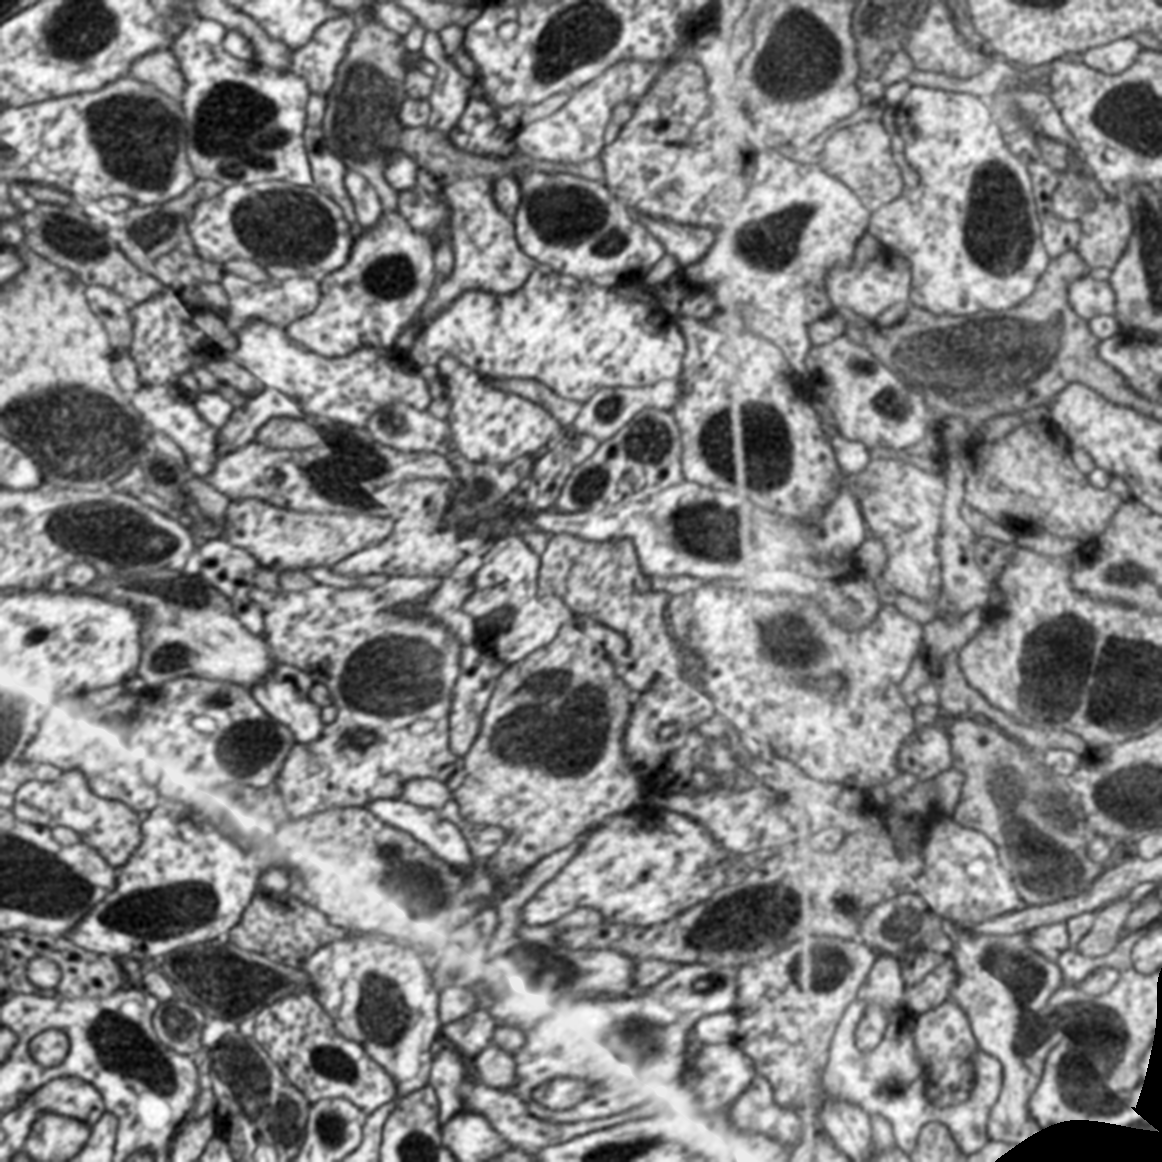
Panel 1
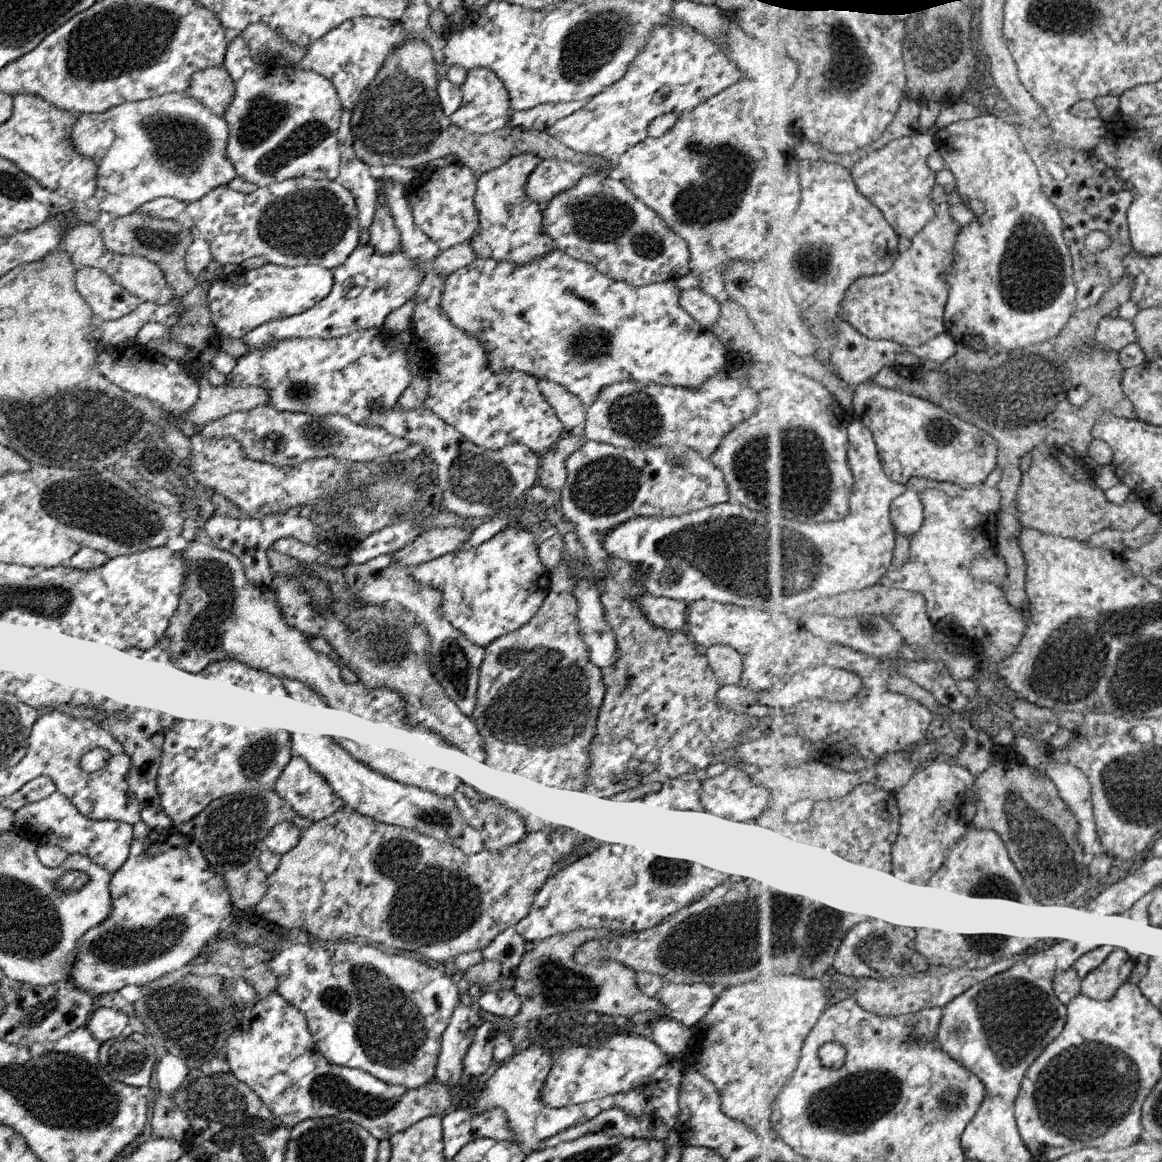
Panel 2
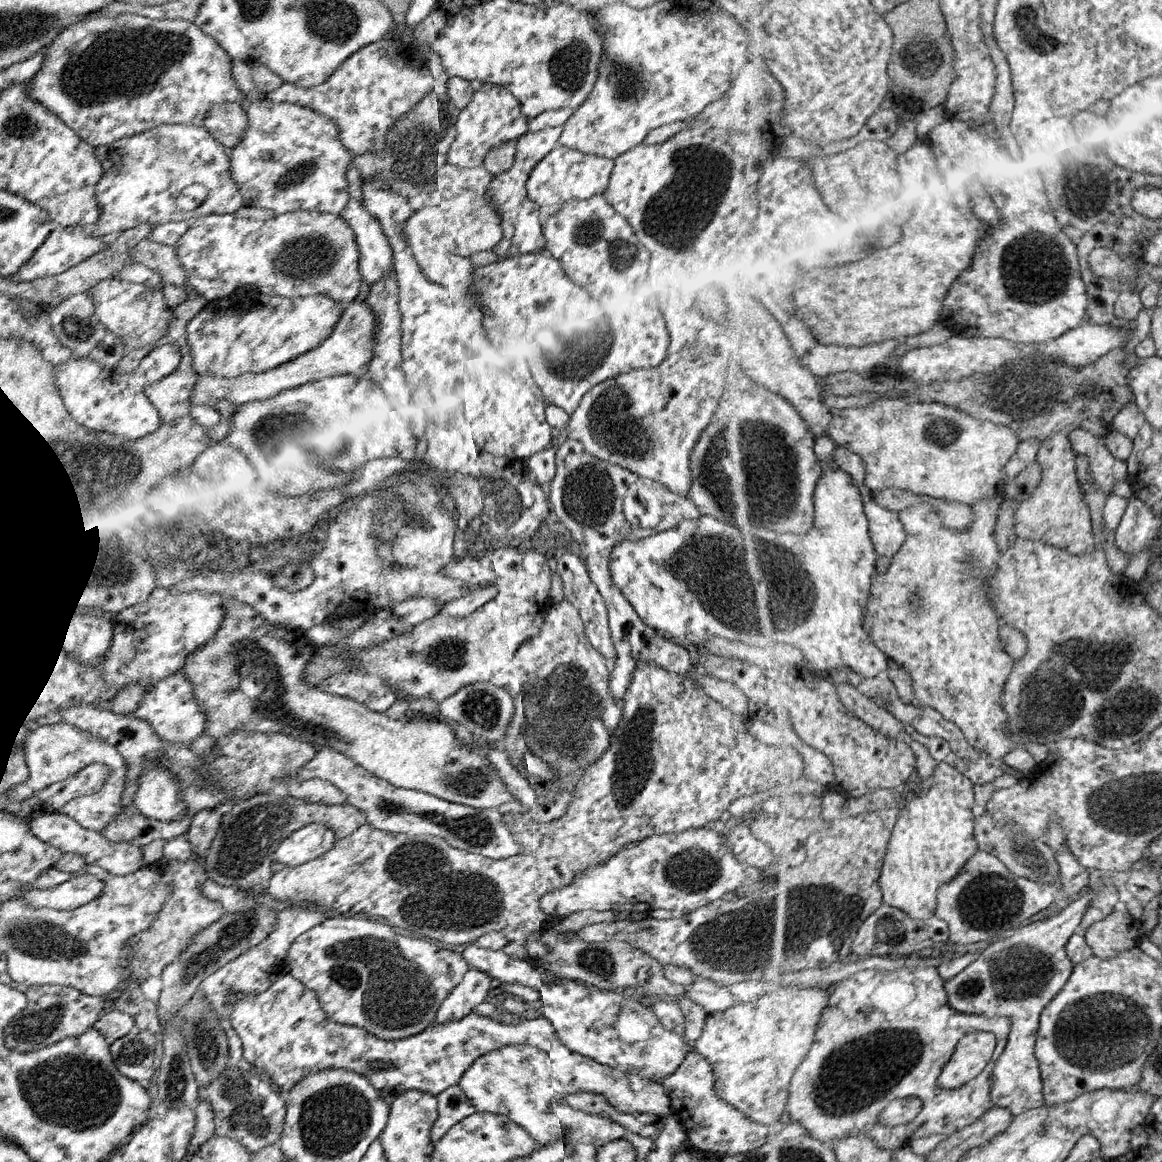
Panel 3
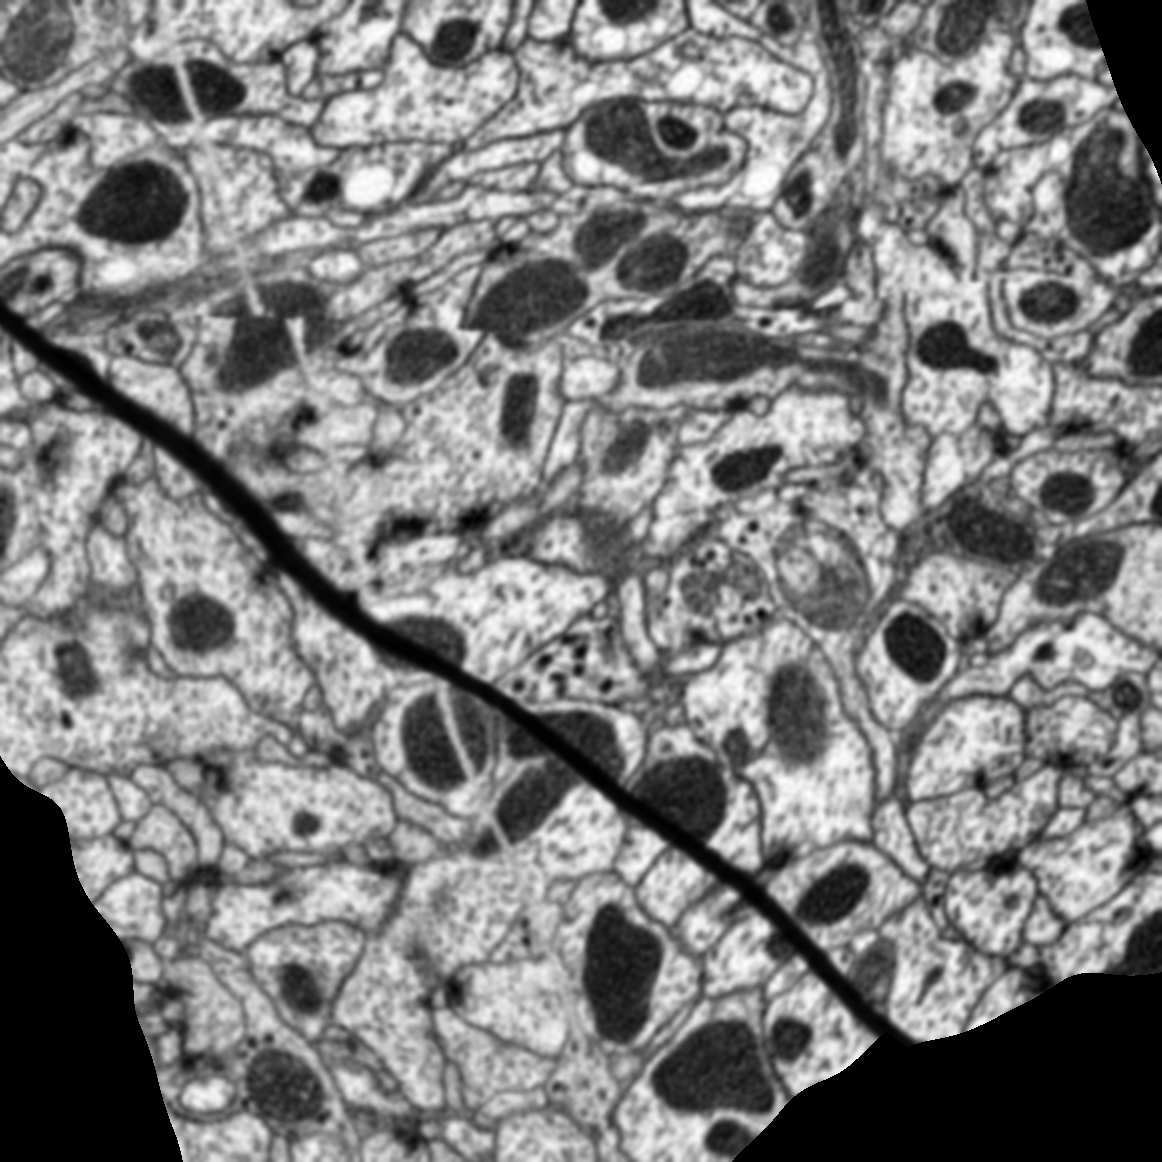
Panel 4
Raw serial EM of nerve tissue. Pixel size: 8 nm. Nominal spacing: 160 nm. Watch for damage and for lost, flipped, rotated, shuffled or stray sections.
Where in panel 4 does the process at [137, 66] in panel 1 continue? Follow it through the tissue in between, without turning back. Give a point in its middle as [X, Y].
[1042, 926]

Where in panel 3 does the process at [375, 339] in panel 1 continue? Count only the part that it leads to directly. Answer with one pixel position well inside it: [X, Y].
[347, 351]

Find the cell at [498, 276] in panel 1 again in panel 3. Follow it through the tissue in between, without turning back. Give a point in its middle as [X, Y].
[521, 232]

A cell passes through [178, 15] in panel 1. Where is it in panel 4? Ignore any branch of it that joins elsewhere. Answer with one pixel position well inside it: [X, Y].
[993, 903]

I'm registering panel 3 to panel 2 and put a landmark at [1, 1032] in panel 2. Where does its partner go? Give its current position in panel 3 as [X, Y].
[13, 1029]

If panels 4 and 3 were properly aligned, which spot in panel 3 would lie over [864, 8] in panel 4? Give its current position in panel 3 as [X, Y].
[129, 1053]

